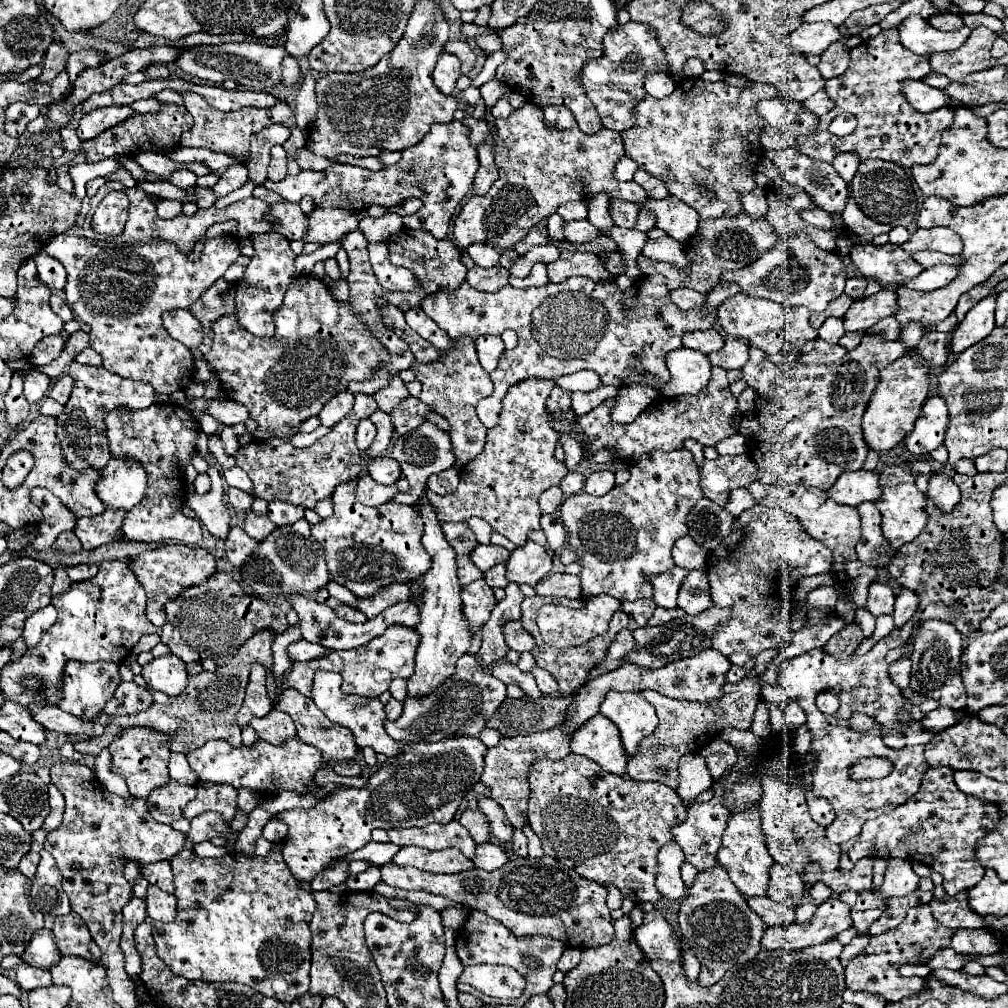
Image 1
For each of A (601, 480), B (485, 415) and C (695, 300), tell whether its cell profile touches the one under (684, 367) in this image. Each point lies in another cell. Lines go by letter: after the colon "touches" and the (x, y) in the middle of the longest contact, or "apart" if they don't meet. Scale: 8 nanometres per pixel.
A: apart
B: touches (667, 367)
C: apart

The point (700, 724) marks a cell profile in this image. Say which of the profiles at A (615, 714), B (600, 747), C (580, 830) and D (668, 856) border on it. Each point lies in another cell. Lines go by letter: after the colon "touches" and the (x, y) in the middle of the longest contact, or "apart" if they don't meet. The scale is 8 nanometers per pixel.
A: touches (657, 721)
B: touches (627, 766)
C: touches (651, 780)
D: apart

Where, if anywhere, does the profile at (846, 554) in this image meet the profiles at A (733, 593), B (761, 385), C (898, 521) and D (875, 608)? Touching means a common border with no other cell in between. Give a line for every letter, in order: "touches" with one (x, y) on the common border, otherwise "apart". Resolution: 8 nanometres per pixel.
A: touches (804, 528)
B: touches (792, 483)
C: apart
D: touches (867, 593)

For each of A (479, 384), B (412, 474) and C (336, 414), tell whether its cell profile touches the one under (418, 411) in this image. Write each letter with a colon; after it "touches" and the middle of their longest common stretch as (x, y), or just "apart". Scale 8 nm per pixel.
A: touches (426, 404)
B: touches (410, 430)
C: apart

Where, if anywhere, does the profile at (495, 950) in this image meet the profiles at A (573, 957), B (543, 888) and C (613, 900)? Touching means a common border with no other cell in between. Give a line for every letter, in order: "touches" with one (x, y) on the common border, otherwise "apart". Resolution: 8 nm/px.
A: touches (560, 958)
B: touches (514, 932)
C: apart

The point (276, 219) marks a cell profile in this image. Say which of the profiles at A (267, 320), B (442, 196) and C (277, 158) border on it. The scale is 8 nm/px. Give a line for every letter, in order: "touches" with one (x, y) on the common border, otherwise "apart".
A: touches (281, 235)
B: touches (291, 202)
C: apart

